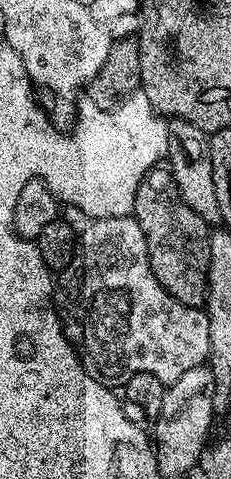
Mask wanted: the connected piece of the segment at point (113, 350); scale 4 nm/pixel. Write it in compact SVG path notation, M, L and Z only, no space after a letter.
M100 216L96 218L93 224L86 225L84 233L82 231L79 233L70 264L66 266L63 272L59 273L57 280L60 281L57 284L55 281L54 299L56 313L60 315L64 333L68 335L68 340L80 356L84 369L100 384L120 386L134 374L145 372L146 374L154 374L154 378L158 378L167 386L174 383L178 378L182 378L182 374L186 374L186 370L194 370L194 366L207 361L208 351L210 350L210 322L208 321L207 311L204 308L191 308L182 302L178 302L160 285L158 278L154 278L154 270L150 266L150 258L146 250L146 234L142 234L142 226L138 226L138 222L132 216Z

